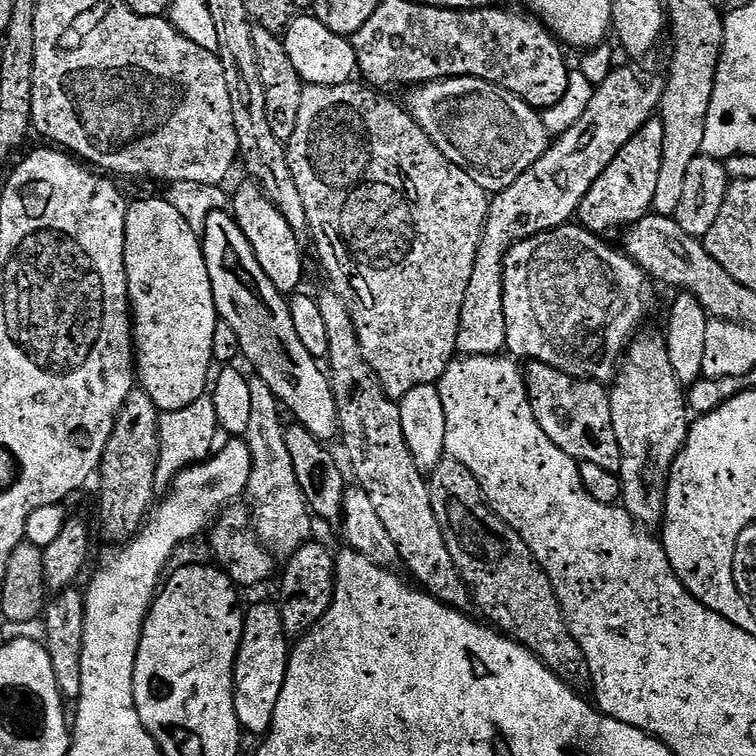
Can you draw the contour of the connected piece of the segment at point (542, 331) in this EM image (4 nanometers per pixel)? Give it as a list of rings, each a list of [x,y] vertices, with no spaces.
[[[583,226],[572,227],[552,228],[517,240],[505,253],[502,278],[504,346],[521,361],[548,364],[576,380],[608,382],[615,377],[623,352],[644,316],[644,303],[648,300],[648,292],[644,289],[646,277],[623,251],[616,249],[615,252],[602,244],[597,235]]]

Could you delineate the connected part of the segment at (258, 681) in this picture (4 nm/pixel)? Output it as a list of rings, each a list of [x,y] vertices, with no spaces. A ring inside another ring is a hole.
[[[260,602],[245,611],[243,632],[233,666],[235,714],[245,733],[262,736],[267,732],[283,681],[278,678],[277,642],[282,636],[281,616],[275,603]]]

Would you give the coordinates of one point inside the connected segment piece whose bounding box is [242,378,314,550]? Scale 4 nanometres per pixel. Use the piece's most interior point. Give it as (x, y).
(279, 516)

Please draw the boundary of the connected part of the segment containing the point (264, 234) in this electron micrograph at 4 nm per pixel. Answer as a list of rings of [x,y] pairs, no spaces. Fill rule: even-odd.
[[[255,183],[244,184],[233,196],[230,196],[230,215],[242,230],[262,274],[281,294],[292,294],[297,291],[300,279],[304,276],[304,266],[293,234],[285,218],[262,195]],[[232,204],[232,208],[231,208]],[[296,288],[296,289],[295,289]]]

